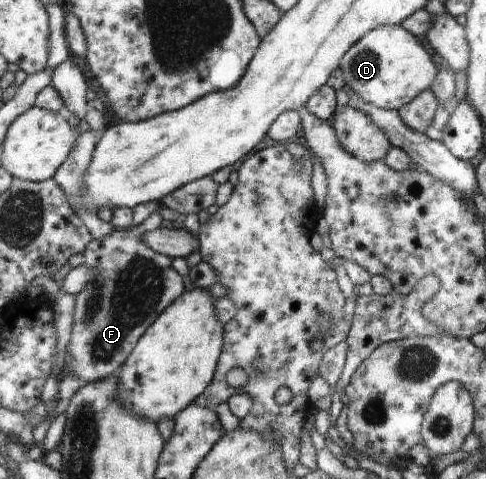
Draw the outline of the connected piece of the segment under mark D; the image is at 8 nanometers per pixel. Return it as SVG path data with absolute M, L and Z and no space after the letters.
M383 25L365 33L345 53L340 69L345 84L365 103L385 110L399 110L411 103L421 91L430 89L439 69L435 68L431 53L425 51L419 39L401 25Z

